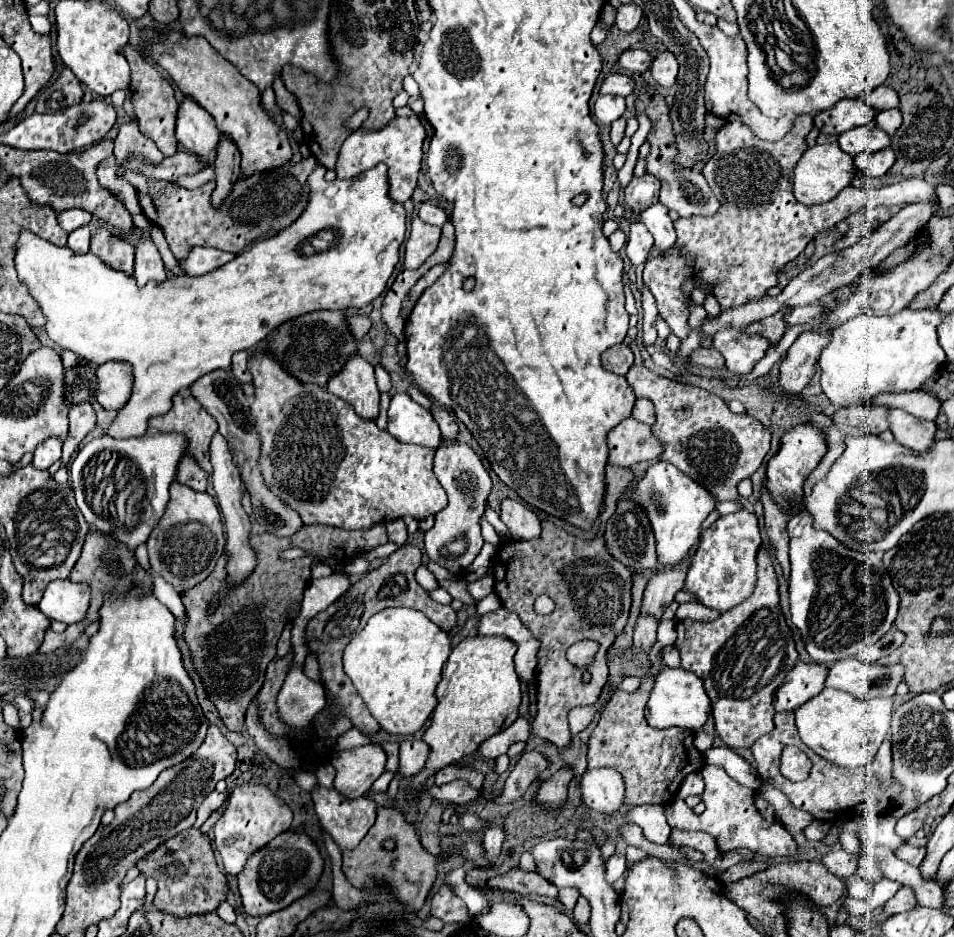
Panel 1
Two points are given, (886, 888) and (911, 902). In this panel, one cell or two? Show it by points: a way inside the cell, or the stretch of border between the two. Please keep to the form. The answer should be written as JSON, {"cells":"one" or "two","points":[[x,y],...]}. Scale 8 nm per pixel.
{"cells":"two","points":[[880,912],[882,907],[889,900],[891,900],[891,898],[893,898],[893,896],[895,896],[895,894],[897,894],[897,892],[904,885]]}

